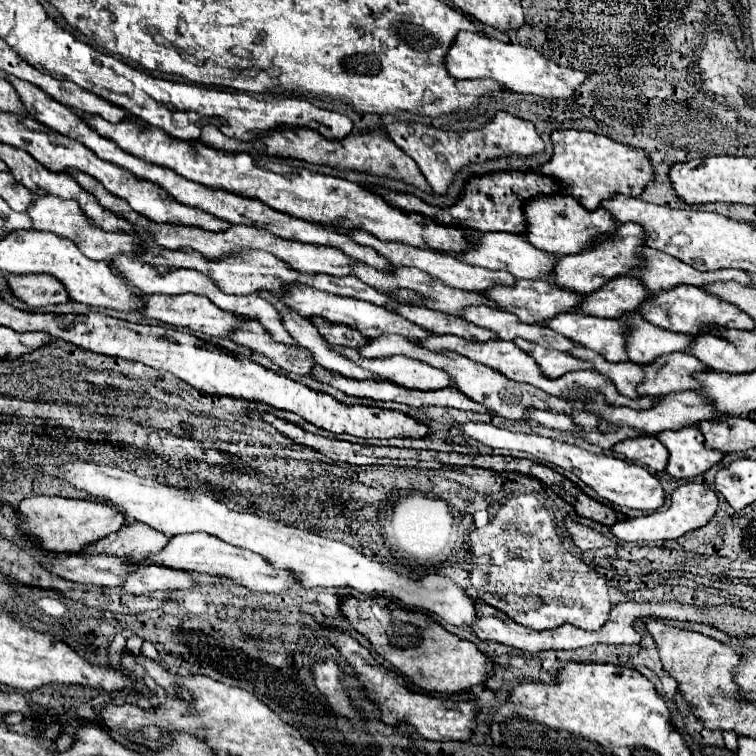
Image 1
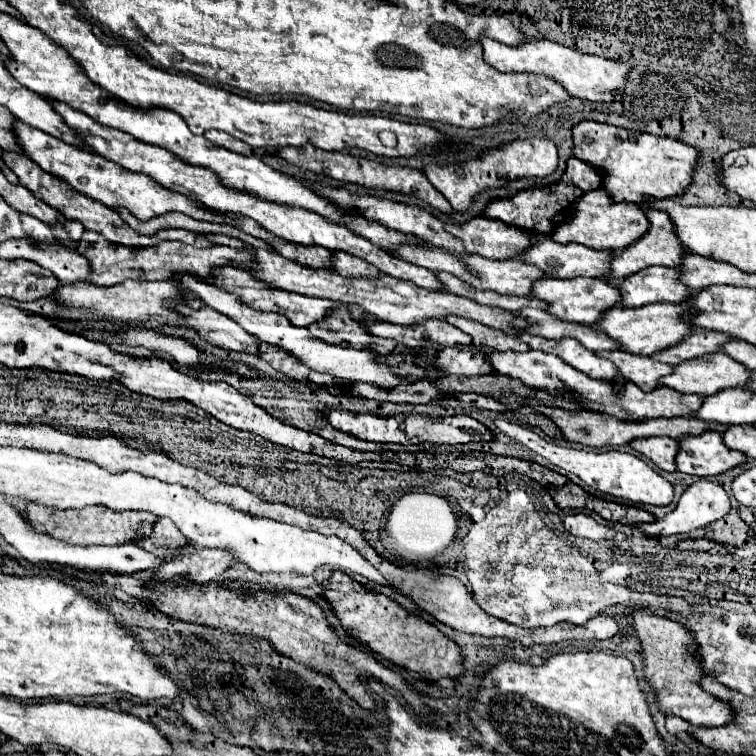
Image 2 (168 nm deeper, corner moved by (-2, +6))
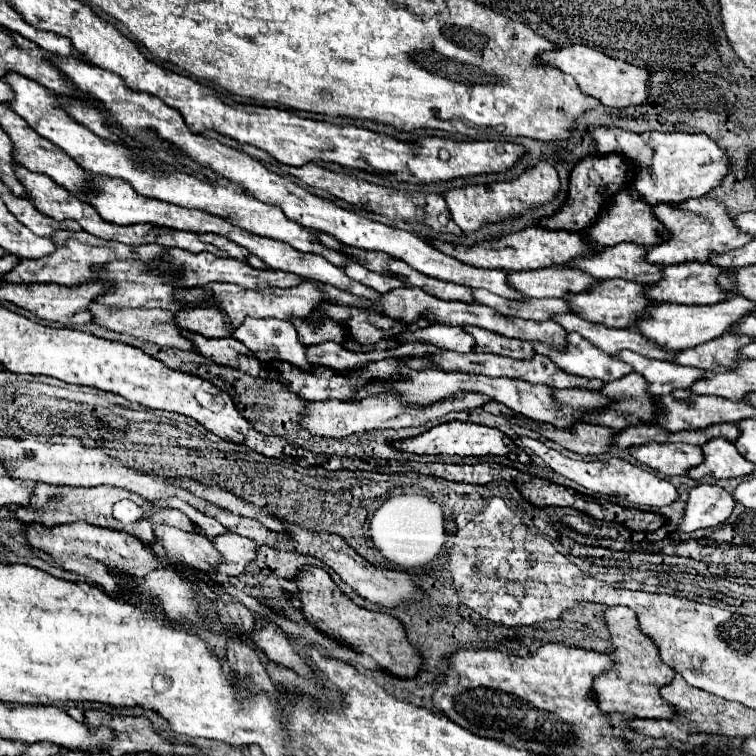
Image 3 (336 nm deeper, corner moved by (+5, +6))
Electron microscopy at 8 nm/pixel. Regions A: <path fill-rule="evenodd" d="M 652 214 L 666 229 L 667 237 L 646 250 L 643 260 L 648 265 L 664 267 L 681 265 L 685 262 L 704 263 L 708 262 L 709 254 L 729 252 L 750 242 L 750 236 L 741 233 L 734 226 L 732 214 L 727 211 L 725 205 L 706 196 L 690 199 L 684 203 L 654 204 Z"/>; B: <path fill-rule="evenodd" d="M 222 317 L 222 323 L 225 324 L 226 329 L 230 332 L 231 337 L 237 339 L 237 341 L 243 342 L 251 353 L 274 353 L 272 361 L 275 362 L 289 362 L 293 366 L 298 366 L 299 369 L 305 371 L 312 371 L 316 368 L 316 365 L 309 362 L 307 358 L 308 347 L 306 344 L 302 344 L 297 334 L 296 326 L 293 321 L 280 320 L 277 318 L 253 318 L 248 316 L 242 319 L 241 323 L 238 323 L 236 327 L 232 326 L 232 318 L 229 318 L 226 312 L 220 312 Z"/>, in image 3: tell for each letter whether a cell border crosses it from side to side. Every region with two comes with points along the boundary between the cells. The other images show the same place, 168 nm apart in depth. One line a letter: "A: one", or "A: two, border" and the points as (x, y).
A: one
B: one

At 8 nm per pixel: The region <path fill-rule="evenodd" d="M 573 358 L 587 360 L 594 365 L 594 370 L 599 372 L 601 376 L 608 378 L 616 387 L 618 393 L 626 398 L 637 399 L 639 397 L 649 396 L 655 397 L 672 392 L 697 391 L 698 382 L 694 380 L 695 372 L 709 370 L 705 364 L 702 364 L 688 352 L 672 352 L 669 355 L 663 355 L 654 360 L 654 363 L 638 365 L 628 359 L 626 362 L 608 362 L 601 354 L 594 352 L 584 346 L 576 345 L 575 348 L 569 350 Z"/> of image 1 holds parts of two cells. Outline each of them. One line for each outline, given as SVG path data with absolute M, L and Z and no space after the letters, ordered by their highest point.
M579 345L569 350L569 353L573 358L592 363L594 370L599 372L601 376L608 378L622 396L630 399L639 398L637 386L641 384L643 379L641 365L635 364L629 359L626 362L608 362L601 354Z
M672 352L669 355L663 355L654 360L654 363L642 364L643 379L641 384L637 386L639 397L649 396L655 397L672 392L682 391L697 391L699 388L698 382L694 380L693 374L695 372L709 370L705 364L702 364L688 352Z

